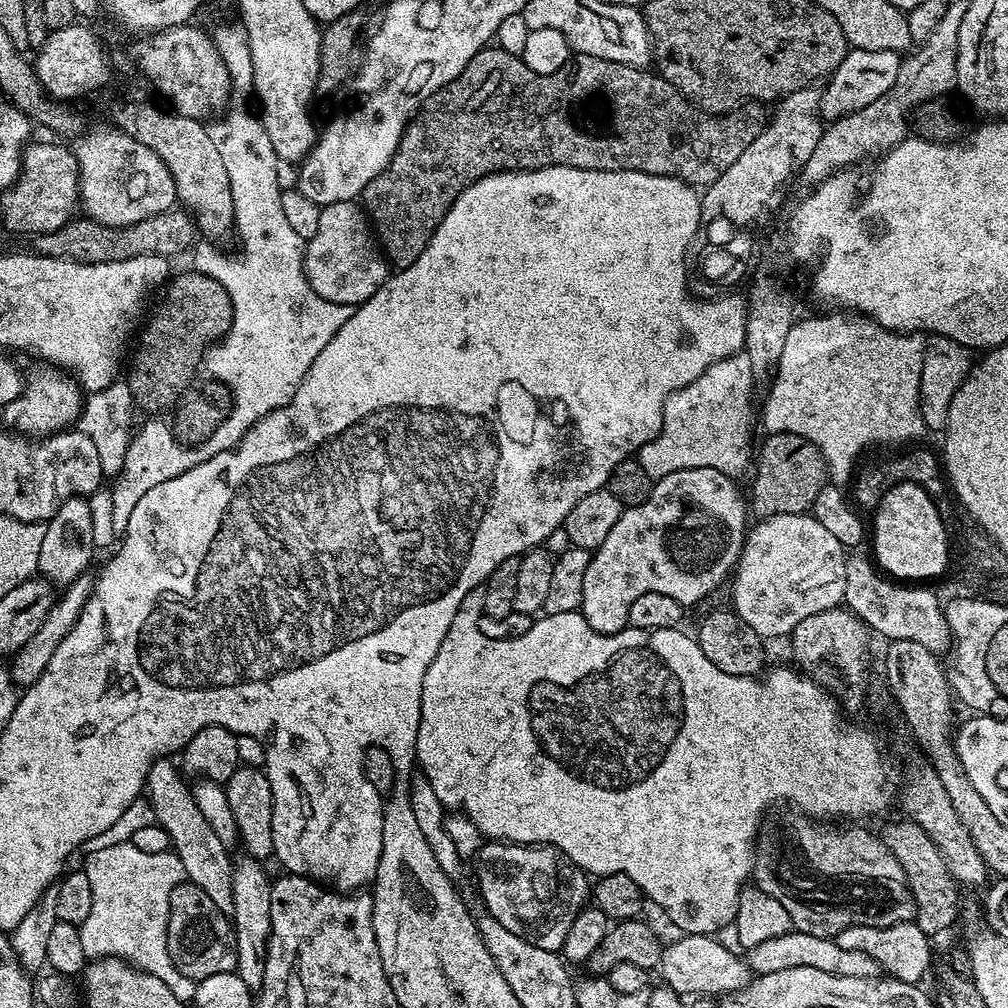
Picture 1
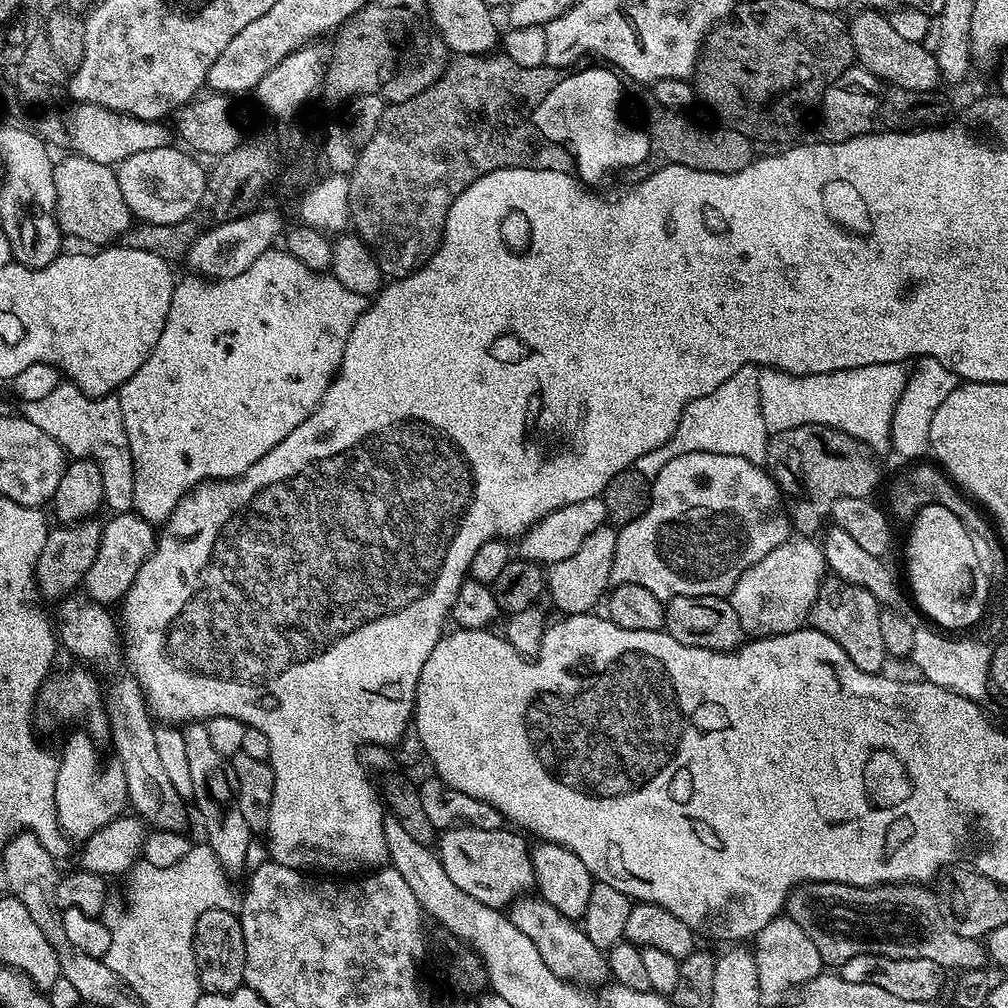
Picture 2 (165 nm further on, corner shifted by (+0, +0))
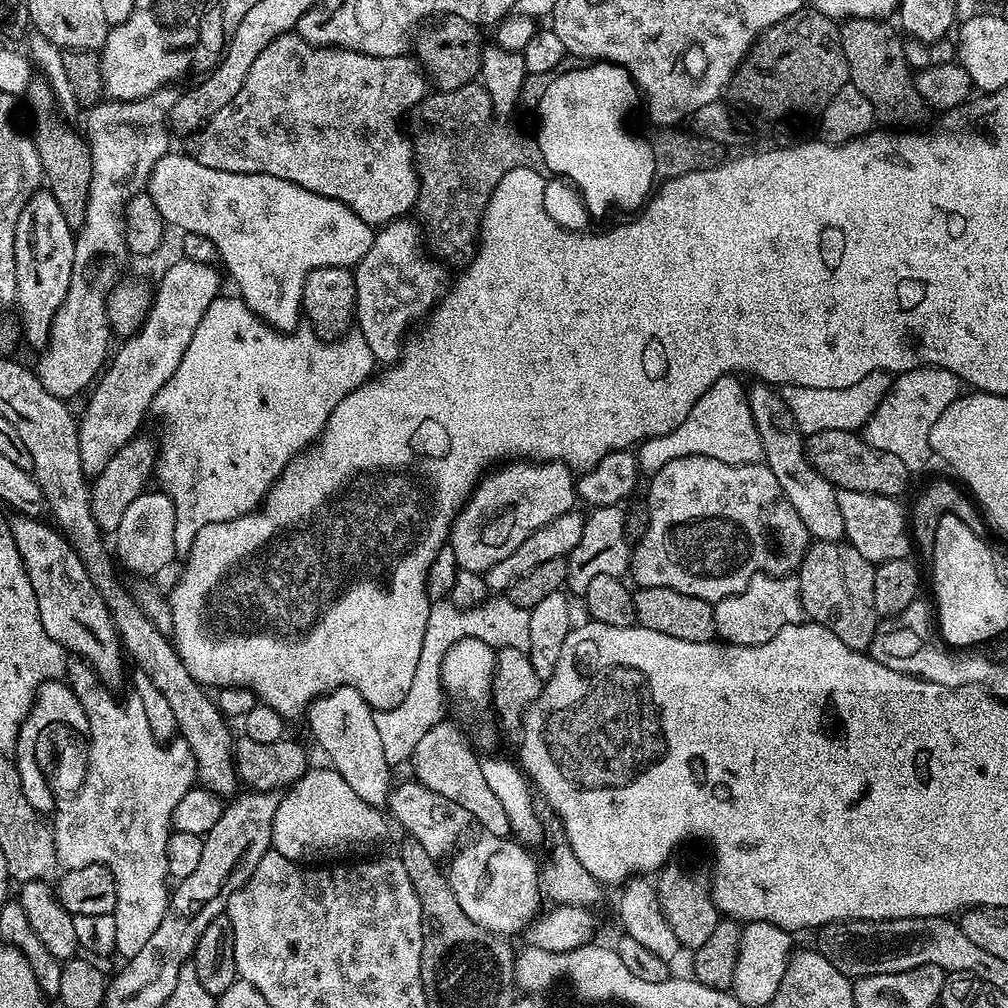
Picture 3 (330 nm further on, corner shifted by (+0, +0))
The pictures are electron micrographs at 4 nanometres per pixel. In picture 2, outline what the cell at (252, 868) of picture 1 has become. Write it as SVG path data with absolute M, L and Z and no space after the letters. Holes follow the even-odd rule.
M189 722L183 725L186 738L186 758L190 761L190 774L194 781L194 808L200 811L200 820L204 823L203 839L214 850L218 862L229 874L240 872L248 860L248 851L252 848L254 833L246 826L242 818L240 803L236 801L238 778L232 769L232 761L223 756L210 742L205 725L200 722Z

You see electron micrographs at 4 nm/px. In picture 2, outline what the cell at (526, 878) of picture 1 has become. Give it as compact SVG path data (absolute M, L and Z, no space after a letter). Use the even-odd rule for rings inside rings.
M453 826L443 829L438 836L438 855L451 881L470 897L501 910L507 909L521 894L531 893L536 883L529 841L524 841L519 831L508 831L507 827L482 830Z

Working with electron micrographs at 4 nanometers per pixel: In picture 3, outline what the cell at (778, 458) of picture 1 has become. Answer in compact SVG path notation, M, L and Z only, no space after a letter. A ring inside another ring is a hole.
M822 430L813 432L807 437L806 451L808 461L826 478L837 490L858 490L879 496L893 498L903 497L908 488L910 470L906 462L894 458L894 454L886 454L882 450L874 450L864 440L863 435L846 430Z

